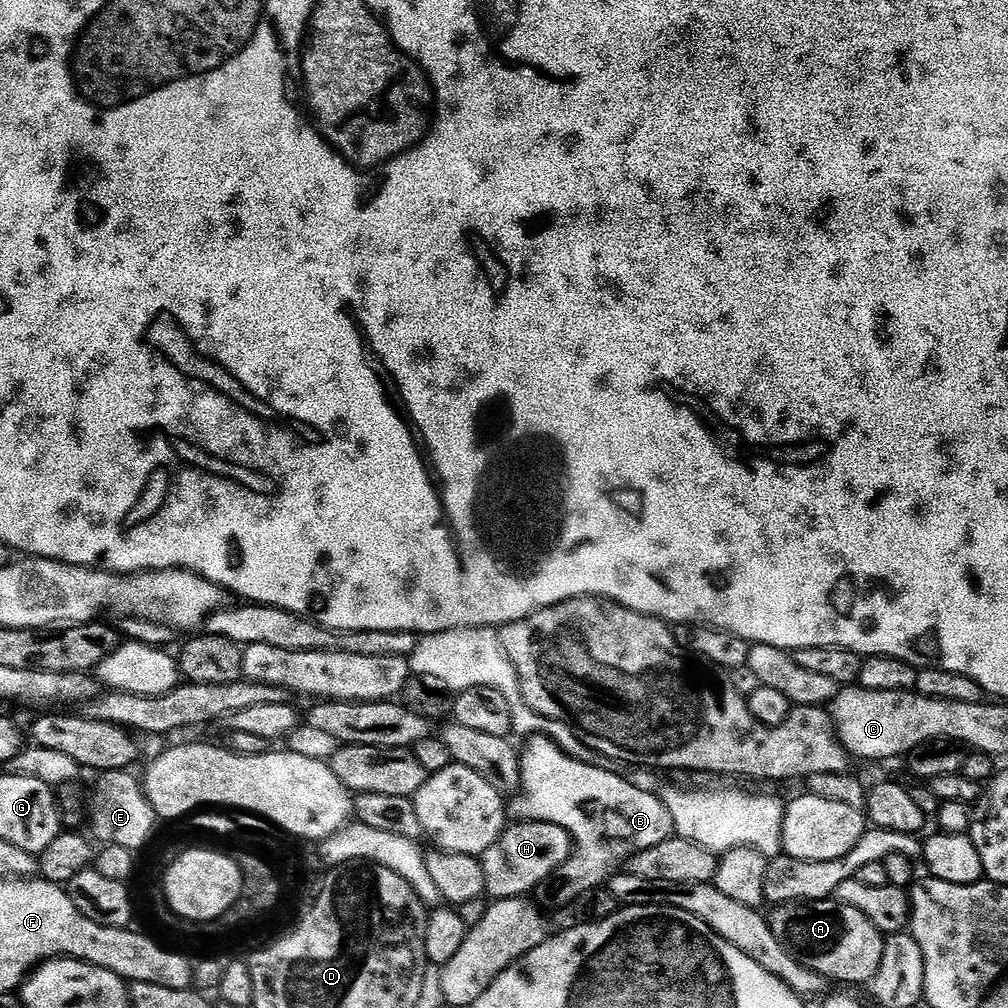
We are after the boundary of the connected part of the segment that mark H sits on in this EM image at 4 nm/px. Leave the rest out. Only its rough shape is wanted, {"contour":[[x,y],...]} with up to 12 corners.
{"contour":[[509,823],[483,854],[493,901],[527,897],[574,854],[562,826]]}

